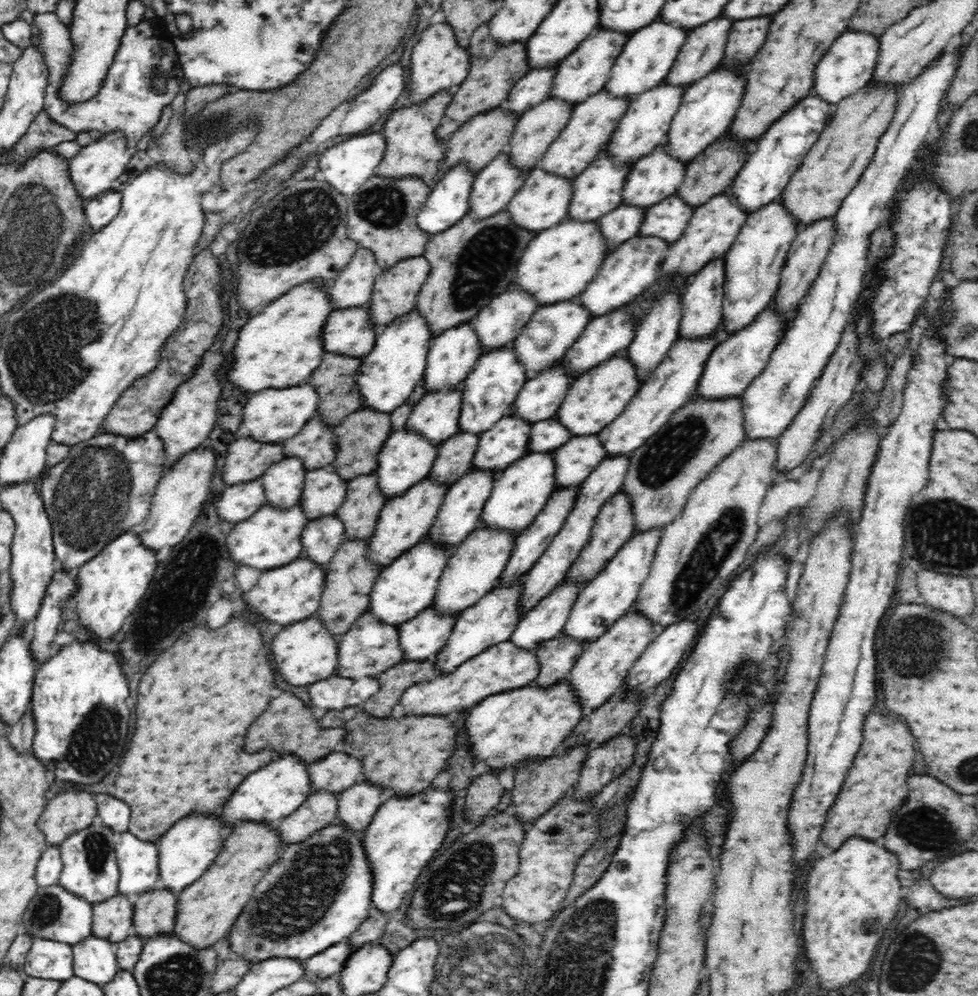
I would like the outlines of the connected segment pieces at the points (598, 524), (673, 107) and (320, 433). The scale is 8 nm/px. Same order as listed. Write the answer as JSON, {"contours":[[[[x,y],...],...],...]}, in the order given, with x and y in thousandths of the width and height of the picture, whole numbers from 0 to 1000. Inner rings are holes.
{"contours":[[[[633,493],[626,500],[621,501],[620,506],[613,510],[611,518],[607,522],[607,528],[603,534],[603,540],[594,552],[593,558],[585,565],[579,583],[585,585],[599,586],[607,583],[608,577],[611,577],[620,564],[644,542],[649,536],[647,507],[643,503],[643,497]]],[[[678,81],[673,86],[666,87],[660,94],[654,94],[644,102],[644,106],[626,139],[621,143],[623,151],[632,164],[648,165],[653,160],[665,156],[673,145],[682,144],[682,139],[690,114],[693,112],[697,98],[700,97],[701,88],[682,84]]],[[[325,416],[321,417],[303,438],[289,444],[289,460],[308,460],[315,472],[336,469],[344,458],[342,428],[335,428]]]]}

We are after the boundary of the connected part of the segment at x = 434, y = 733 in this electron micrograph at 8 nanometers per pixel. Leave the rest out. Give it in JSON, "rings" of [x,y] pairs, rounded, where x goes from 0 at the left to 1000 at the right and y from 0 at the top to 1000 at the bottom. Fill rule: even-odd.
{"rings":[[[352,711],[351,713],[339,713],[333,715],[333,718],[328,723],[328,729],[331,730],[346,730],[350,729],[353,730],[353,739],[351,741],[351,744],[348,746],[347,752],[350,755],[353,755],[354,757],[357,757],[358,759],[361,759],[362,761],[365,761],[366,763],[370,764],[371,767],[371,778],[372,782],[376,783],[380,786],[389,786],[390,791],[392,791],[395,799],[391,802],[397,802],[397,798],[421,798],[421,797],[427,797],[428,794],[434,793],[436,790],[440,790],[444,786],[444,781],[448,779],[449,775],[452,775],[452,772],[458,768],[460,758],[462,755],[464,755],[464,752],[466,751],[466,737],[468,737],[468,733],[464,731],[464,727],[462,725],[458,725],[454,719],[444,719],[444,718],[429,718],[429,721],[425,721],[425,718],[417,718],[421,719],[421,721],[393,721],[393,722],[384,722],[383,721],[376,721],[376,717],[372,717],[372,715],[368,715],[368,713],[364,713],[364,711]]]}

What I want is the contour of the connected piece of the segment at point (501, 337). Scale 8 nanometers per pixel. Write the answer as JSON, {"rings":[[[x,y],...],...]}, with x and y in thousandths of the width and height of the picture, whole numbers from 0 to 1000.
{"rings":[[[522,287],[513,295],[509,295],[507,299],[503,299],[503,303],[499,307],[493,308],[493,311],[482,323],[490,339],[492,352],[497,354],[522,344],[537,329],[537,325],[549,313],[550,308],[552,308],[551,303],[547,297],[541,295],[541,292],[534,291],[531,287]]]}

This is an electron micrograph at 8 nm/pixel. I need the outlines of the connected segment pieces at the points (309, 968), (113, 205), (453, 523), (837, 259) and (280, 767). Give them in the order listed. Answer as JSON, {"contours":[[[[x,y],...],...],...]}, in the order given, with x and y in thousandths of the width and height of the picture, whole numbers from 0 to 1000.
{"contours":[[[[353,944],[319,959],[310,965],[310,973],[312,974],[310,981],[319,983],[346,979],[362,954],[364,952],[360,952]]],[[[120,187],[116,191],[100,195],[98,199],[86,203],[88,223],[94,230],[101,233],[113,223],[123,213],[125,198],[122,187]]],[[[482,471],[476,474],[470,482],[461,486],[456,493],[455,502],[447,514],[447,522],[439,530],[437,539],[442,540],[455,548],[465,549],[479,538],[483,533],[493,528],[492,516],[496,507],[496,502],[501,498],[506,478],[509,474],[504,472]]],[[[963,54],[918,91],[914,116],[898,142],[894,159],[857,210],[856,237],[844,265],[826,295],[819,301],[810,317],[810,326],[790,351],[785,366],[759,396],[758,413],[763,441],[796,440],[823,407],[831,384],[838,380],[844,367],[848,366],[865,326],[872,320],[872,309],[881,293],[890,233],[902,223],[902,215],[910,205],[918,185],[926,177],[935,159],[939,158],[939,151],[961,112],[961,100],[965,98],[965,92],[970,90],[969,86],[980,67],[978,54]]],[[[288,757],[272,769],[266,770],[266,773],[254,777],[224,815],[230,827],[237,831],[253,822],[259,822],[260,825],[280,825],[305,813],[319,797],[319,793],[315,766],[310,765],[303,757]]]]}

